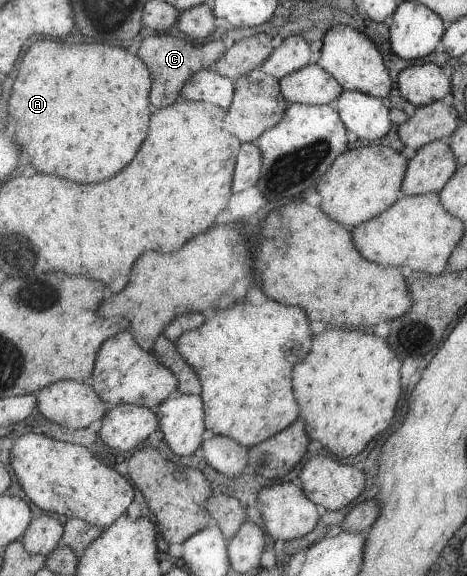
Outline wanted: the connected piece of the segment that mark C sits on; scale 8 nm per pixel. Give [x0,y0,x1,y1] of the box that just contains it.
[137,32,226,108]

